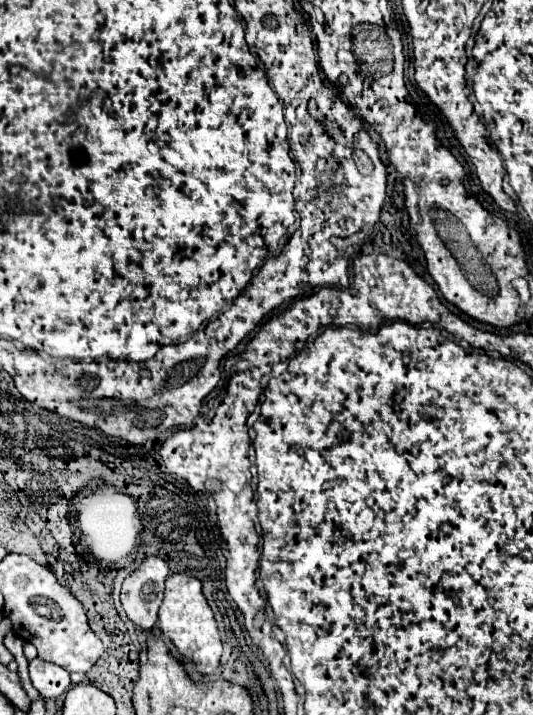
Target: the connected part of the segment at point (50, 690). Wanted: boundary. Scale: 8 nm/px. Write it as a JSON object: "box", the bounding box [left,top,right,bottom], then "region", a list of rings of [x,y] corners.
{"box":[30,658,70,698],"region":[[[40,658],[30,662],[30,678],[42,698],[58,698],[70,686],[70,674],[64,668],[42,662]]]}

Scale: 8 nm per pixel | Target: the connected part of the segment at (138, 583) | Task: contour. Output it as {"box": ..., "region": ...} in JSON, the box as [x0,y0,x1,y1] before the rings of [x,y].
{"box":[120,556,168,630],"region":[[[148,556],[132,574],[126,576],[120,598],[128,618],[136,626],[150,630],[156,624],[168,574],[168,564],[162,558]]]}

